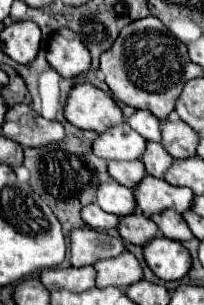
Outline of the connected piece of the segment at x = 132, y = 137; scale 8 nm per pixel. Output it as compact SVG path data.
M127 123L111 127L93 143L93 153L107 161L137 161L147 149L147 139L139 137Z

